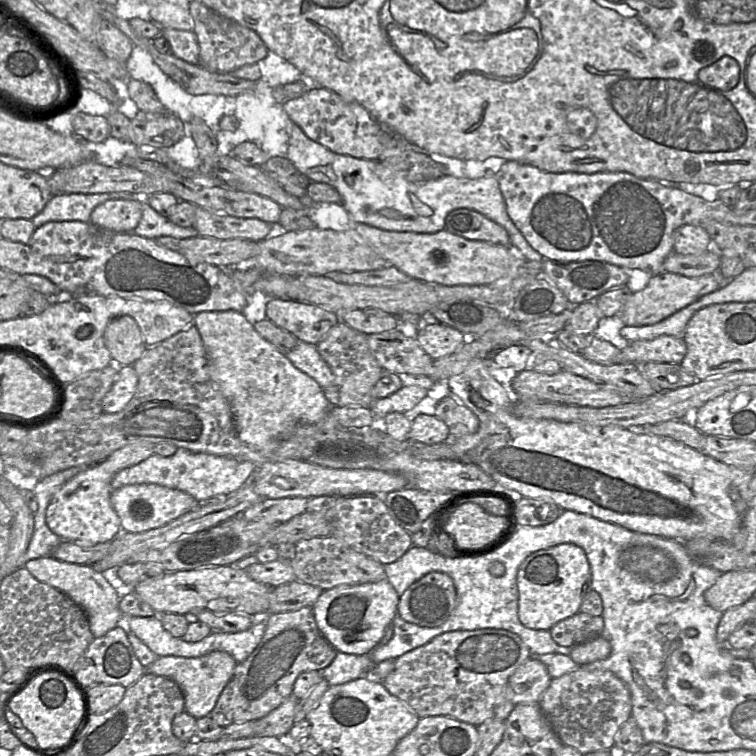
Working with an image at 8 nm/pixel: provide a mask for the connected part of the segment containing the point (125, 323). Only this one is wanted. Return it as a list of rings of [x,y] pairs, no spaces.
[[[129,315],[111,318],[104,343],[117,366],[133,365],[148,348],[138,324]]]

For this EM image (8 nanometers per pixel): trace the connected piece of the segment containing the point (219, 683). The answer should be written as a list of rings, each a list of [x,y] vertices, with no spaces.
[[[213,651],[194,658],[159,657],[150,666],[146,667],[146,672],[176,682],[184,695],[185,711],[195,719],[199,719],[210,715],[219,696],[232,678],[236,665],[237,662],[230,654],[223,651]]]

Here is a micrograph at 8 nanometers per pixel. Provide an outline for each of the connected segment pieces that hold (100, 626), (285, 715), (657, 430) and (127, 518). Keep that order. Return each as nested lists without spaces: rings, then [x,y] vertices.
[[[52,556],[29,560],[24,567],[36,579],[63,592],[84,610],[94,638],[104,636],[117,626],[122,616],[119,609],[121,590],[106,571],[100,572],[92,565],[60,561]]]
[[[291,694],[276,709],[256,720],[255,735],[278,738],[281,735],[287,734],[294,724],[294,713],[298,700]]]
[[[682,420],[643,426],[639,431],[670,438],[701,452],[705,445],[706,435]]]
[[[133,484],[113,490],[111,503],[120,518],[122,531],[130,533],[146,532],[161,527],[200,504],[186,492],[157,484]]]

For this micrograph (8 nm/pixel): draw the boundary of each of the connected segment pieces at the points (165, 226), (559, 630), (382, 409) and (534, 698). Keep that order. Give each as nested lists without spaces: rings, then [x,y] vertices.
[[[143,201],[141,220],[132,233],[148,239],[157,239],[161,236],[177,239],[198,236],[194,227],[184,228],[174,224],[167,217],[156,212],[147,201]]]
[[[579,611],[555,624],[549,632],[557,644],[573,647],[601,636],[603,629],[604,620],[602,616],[591,616]]]
[[[404,386],[388,397],[376,399],[370,407],[376,423],[392,412],[405,413],[413,409],[427,394],[422,386]]]
[[[531,656],[509,677],[508,699],[514,705],[538,703],[551,680],[544,663]]]

